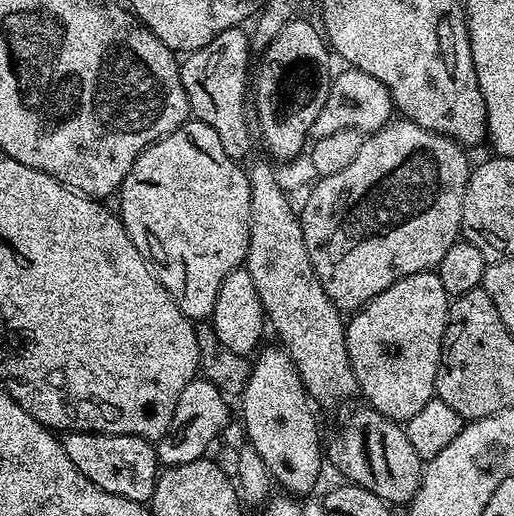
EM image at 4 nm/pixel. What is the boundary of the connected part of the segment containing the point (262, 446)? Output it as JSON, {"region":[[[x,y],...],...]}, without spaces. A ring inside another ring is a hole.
{"region":[[[282,347],[276,349],[263,348],[257,354],[256,360],[250,367],[250,378],[240,394],[242,401],[242,421],[246,424],[246,438],[250,446],[264,459],[271,478],[283,485],[285,492],[290,495],[310,493],[318,476],[322,473],[322,441],[318,438],[318,421],[310,410],[312,401],[307,394],[301,375],[294,361]]]}

